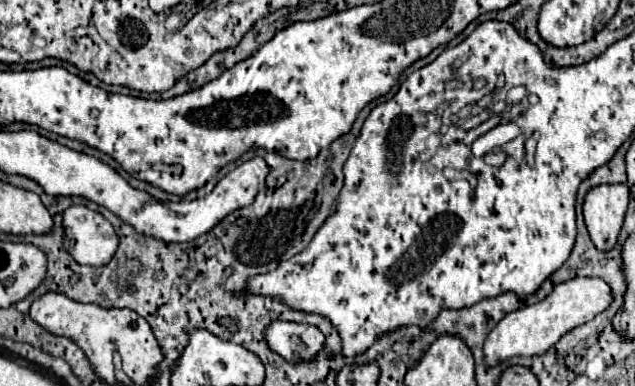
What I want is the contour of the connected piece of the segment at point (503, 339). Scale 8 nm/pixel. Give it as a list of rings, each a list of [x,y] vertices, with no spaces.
[[[577,277],[567,283],[559,283],[553,293],[535,303],[527,305],[519,311],[513,311],[505,315],[495,329],[487,335],[483,353],[485,353],[485,365],[495,367],[501,361],[507,361],[511,357],[535,357],[547,353],[565,333],[571,329],[585,325],[591,321],[597,313],[605,311],[613,303],[613,291],[603,279],[589,279],[589,277]]]

